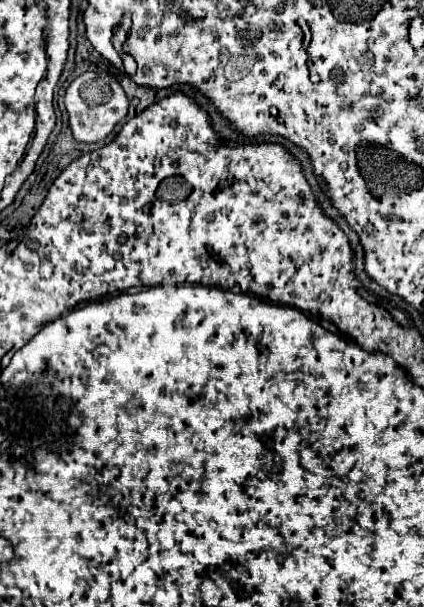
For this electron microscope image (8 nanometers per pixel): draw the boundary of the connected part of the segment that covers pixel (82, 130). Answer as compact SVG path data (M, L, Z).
M84 72L78 76L66 90L64 96L66 110L70 114L70 130L78 142L100 142L104 140L114 126L128 114L128 98L122 86L106 72Z

